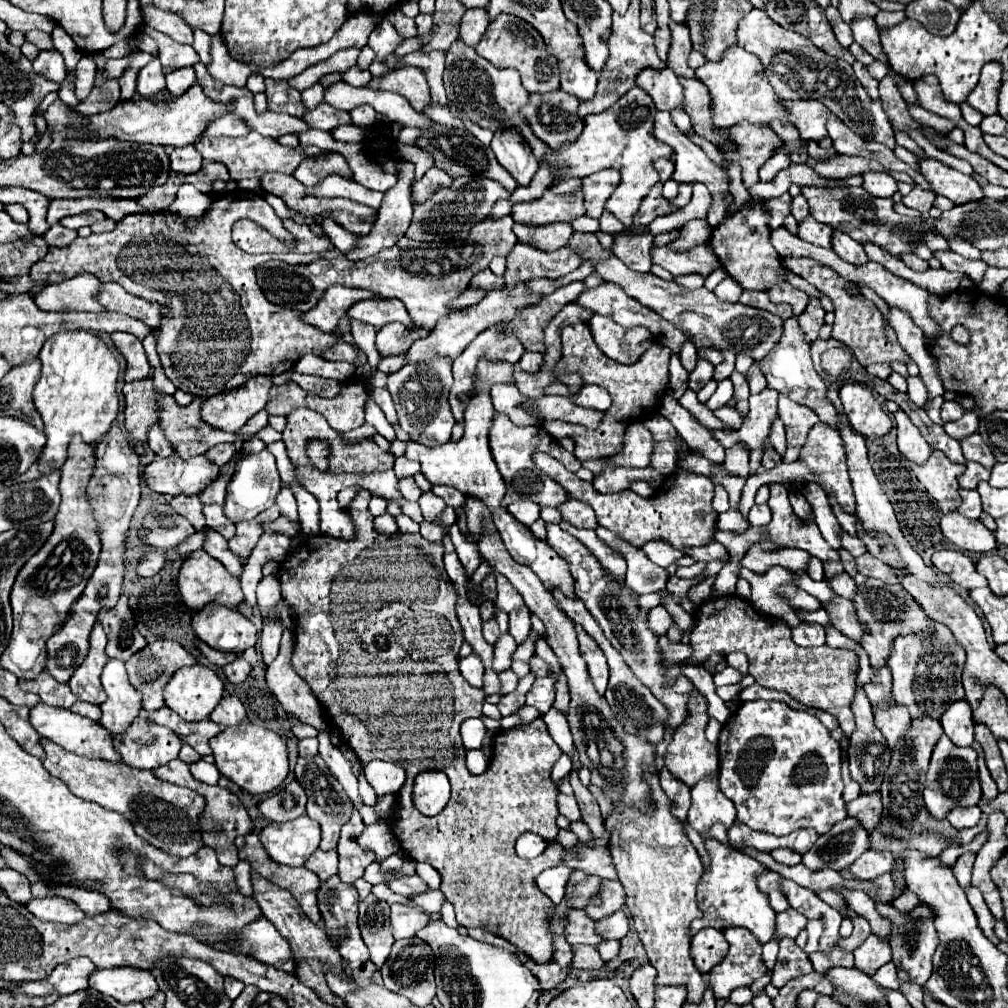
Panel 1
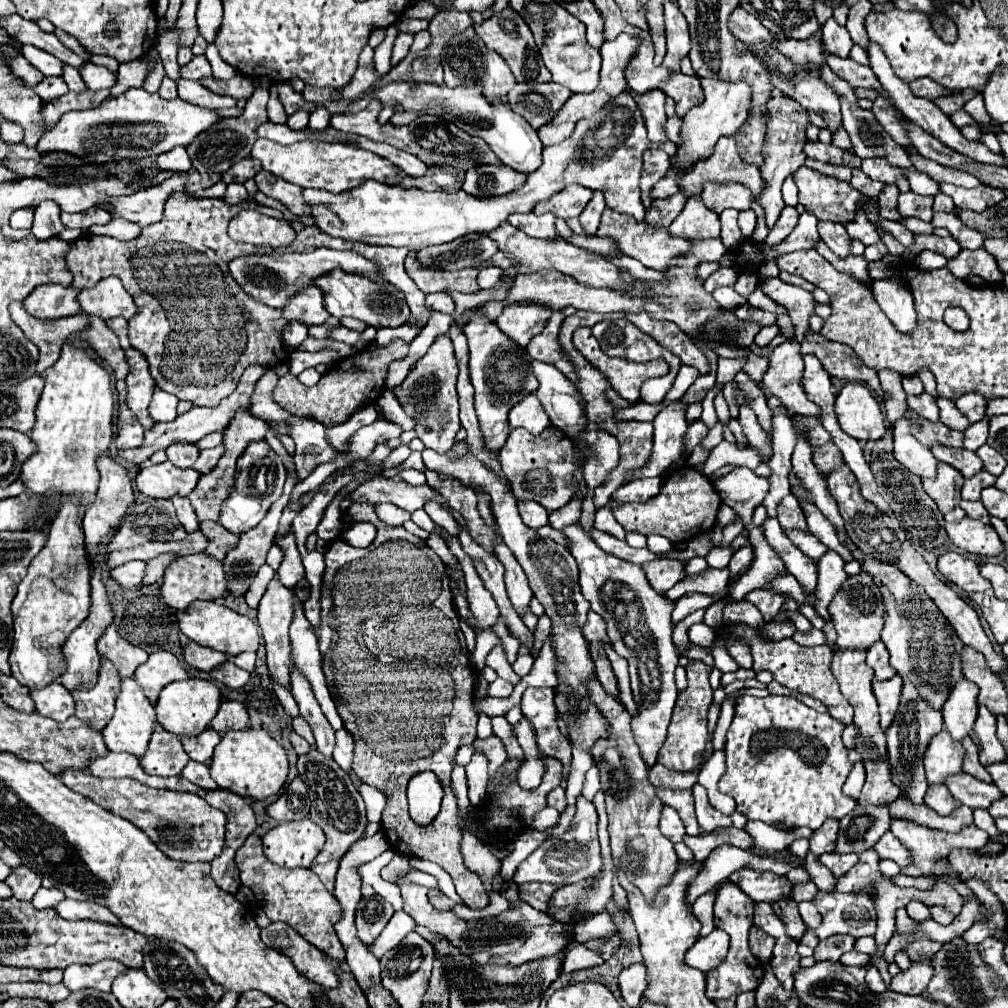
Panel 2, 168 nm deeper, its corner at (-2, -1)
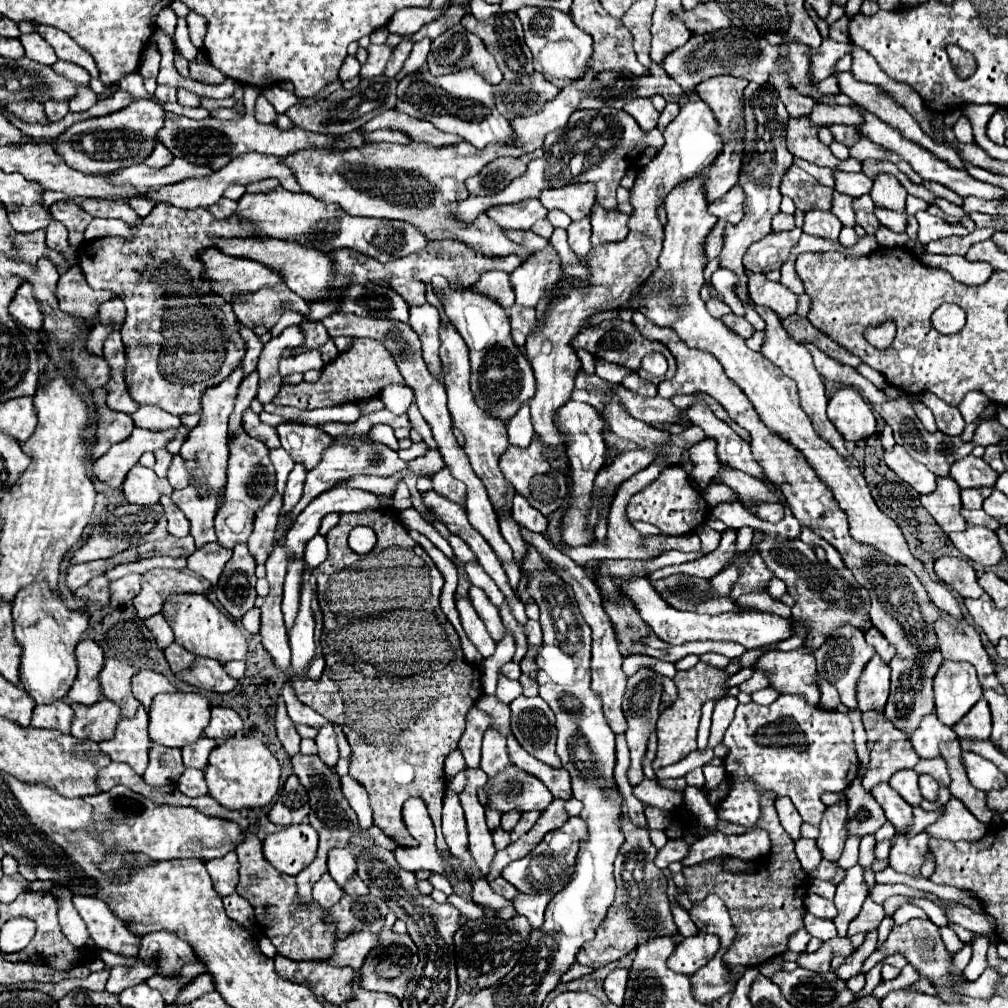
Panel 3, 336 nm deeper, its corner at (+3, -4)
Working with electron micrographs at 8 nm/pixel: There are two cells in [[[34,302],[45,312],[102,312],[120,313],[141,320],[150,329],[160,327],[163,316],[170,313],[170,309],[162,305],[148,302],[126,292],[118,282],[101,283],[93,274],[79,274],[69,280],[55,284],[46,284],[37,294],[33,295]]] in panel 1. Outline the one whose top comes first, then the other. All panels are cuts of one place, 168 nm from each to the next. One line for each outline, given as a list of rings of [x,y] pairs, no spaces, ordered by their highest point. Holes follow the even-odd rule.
[[[79,274],[69,280],[46,284],[37,294],[34,302],[45,312],[106,312],[97,301],[96,295],[101,286],[93,274]]]
[[[118,282],[102,283],[96,298],[106,311],[141,320],[150,329],[160,327],[163,316],[170,313],[169,308],[129,294]]]

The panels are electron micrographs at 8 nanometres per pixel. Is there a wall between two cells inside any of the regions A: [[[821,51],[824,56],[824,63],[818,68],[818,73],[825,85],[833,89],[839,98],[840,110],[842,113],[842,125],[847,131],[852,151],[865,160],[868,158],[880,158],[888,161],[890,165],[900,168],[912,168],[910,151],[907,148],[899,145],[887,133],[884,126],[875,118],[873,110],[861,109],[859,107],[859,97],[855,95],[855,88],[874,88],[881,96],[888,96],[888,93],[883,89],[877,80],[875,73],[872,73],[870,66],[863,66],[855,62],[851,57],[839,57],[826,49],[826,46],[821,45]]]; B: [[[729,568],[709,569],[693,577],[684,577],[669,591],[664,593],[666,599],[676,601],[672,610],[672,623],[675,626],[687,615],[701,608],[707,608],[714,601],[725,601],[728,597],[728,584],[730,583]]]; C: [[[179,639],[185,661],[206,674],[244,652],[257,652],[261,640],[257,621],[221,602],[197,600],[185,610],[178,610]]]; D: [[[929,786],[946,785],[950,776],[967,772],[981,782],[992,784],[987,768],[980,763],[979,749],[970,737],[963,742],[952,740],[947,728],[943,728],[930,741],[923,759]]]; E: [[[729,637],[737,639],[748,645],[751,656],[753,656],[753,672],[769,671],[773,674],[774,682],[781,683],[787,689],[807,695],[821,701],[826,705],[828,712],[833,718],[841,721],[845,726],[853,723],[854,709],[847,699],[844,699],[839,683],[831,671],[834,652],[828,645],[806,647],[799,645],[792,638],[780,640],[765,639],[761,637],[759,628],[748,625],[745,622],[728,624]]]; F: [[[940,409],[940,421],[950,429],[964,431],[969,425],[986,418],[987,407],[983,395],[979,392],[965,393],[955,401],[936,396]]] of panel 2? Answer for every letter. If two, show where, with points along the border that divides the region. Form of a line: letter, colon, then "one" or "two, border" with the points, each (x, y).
A: two, border (825, 61), (836, 74), (844, 78), (854, 88)
B: two, border (719, 599), (716, 594), (710, 596), (702, 592), (691, 591), (675, 600)
C: two, border (180, 633), (182, 632), (199, 644), (224, 652), (230, 658)
D: two, border (962, 742), (962, 746), (965, 749), (965, 755), (962, 760), (963, 771)
E: one
F: two, border (954, 401), (956, 408), (971, 424)

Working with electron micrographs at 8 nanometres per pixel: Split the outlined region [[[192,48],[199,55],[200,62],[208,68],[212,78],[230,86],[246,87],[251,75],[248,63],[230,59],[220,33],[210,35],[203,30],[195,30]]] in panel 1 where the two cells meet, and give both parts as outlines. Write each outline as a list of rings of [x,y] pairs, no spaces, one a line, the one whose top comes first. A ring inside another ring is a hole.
[[[203,30],[194,31],[192,48],[199,55],[200,62],[205,66],[210,66],[211,64],[211,45],[212,38],[210,34],[206,34]]]
[[[220,33],[211,35],[211,64],[206,66],[211,77],[230,86],[246,87],[251,75],[248,63],[230,59]]]

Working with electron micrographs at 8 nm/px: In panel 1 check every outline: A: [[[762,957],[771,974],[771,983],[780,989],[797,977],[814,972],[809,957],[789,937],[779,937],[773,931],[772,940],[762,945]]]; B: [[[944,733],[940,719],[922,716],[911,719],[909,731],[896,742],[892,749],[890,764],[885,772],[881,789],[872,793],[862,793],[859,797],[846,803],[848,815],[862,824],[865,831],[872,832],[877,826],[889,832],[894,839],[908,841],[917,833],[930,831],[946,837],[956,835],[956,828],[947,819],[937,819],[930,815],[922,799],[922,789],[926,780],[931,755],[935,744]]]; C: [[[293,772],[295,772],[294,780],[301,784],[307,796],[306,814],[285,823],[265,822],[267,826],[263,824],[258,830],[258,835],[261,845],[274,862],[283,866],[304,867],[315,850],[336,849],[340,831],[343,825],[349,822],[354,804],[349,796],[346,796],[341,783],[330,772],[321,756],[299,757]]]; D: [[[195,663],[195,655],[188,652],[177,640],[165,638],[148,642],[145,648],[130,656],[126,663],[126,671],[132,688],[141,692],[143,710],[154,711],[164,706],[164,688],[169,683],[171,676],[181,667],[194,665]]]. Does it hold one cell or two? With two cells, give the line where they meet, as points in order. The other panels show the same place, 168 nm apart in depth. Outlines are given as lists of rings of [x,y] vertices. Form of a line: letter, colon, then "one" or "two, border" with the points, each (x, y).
A: two, border (772, 939), (774, 938), (777, 941), (778, 950), (771, 970)
B: two, border (878, 791), (882, 803), (879, 825)
C: two, border (306, 815), (309, 815), (318, 824), (321, 833), (321, 839), (318, 843), (319, 848)
D: one

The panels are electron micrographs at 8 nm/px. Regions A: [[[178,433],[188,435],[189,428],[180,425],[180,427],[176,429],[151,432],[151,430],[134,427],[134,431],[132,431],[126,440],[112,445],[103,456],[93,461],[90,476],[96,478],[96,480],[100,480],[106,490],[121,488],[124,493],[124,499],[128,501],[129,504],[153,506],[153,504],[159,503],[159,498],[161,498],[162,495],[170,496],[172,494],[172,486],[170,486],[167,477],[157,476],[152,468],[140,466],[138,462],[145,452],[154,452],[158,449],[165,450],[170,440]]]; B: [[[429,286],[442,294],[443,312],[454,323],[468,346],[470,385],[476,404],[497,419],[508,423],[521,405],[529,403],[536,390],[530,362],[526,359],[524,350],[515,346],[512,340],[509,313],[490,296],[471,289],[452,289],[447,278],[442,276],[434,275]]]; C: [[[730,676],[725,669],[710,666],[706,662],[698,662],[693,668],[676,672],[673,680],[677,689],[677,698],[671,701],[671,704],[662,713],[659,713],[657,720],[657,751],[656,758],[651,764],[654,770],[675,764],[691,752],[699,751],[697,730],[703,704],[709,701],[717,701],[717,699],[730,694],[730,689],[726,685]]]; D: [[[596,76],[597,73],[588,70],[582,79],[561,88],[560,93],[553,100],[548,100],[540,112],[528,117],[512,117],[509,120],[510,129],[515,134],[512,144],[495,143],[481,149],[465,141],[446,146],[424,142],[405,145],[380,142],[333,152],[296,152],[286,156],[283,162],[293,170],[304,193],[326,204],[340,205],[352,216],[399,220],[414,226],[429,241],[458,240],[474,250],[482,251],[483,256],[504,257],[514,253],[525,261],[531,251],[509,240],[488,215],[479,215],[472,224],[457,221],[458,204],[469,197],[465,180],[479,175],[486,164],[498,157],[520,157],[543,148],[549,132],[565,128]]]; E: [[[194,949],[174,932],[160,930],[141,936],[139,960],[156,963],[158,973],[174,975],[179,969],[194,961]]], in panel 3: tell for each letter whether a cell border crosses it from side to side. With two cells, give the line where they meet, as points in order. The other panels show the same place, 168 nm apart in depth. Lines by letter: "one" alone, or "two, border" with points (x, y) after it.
A: two, border (138, 464), (136, 463), (127, 472), (120, 484), (121, 487)
B: one
C: one
D: one
E: one

